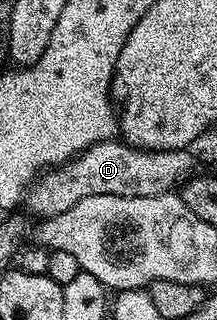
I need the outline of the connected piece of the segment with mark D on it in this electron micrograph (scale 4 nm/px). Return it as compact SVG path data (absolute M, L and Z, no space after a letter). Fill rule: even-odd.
M117 138L105 139L62 166L39 175L24 196L24 207L38 215L34 217L47 219L56 213L64 213L64 209L72 209L72 205L76 205L76 201L84 201L84 197L168 195L195 174L194 159L190 154L189 150L141 151L139 147L132 147Z

